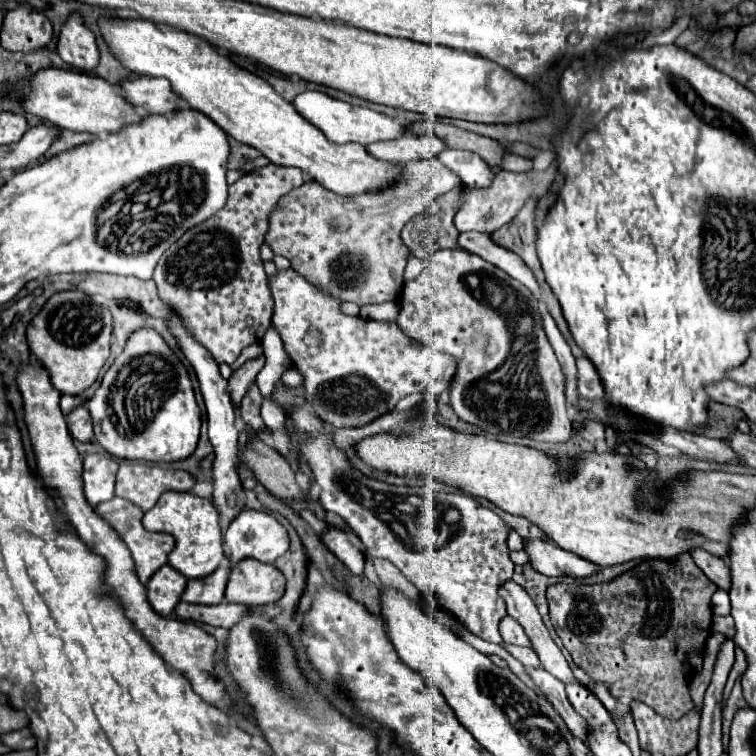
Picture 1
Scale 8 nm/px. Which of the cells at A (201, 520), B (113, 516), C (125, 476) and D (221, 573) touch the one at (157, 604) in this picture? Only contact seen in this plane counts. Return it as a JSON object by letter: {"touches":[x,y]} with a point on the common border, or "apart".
{"A":{"touches":[177,570]},"B":{"touches":[155,572]},"C":"apart","D":{"touches":[184,589]}}

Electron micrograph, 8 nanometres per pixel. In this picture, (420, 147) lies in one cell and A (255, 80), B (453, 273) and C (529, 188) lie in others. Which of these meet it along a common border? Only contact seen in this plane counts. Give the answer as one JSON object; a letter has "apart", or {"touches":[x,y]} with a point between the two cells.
{"A":{"touches":[379,159]},"B":"apart","C":"apart"}

